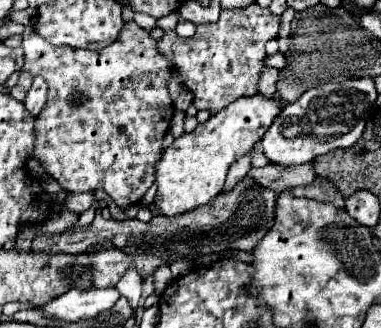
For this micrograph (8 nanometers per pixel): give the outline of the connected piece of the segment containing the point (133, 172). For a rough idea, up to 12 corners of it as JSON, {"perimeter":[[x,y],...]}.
{"perimeter":[[129,20],[101,52],[29,24],[33,156],[119,208],[153,184],[169,68]]}

